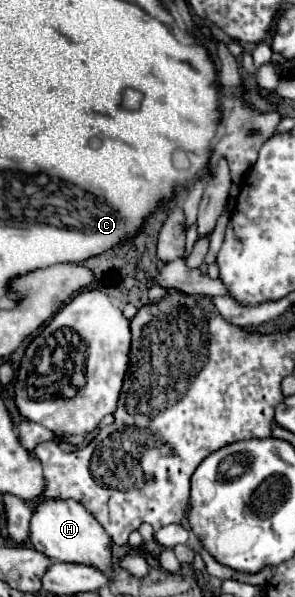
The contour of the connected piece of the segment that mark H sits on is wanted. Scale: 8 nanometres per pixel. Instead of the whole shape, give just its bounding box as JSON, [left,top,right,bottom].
[30,499,114,573]

